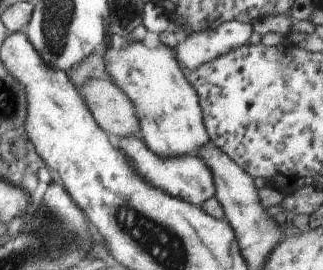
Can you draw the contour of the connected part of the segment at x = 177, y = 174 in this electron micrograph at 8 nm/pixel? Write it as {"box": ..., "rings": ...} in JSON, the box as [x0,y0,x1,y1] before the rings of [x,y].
{"box":[118,135,216,206],"rings":[[[139,135],[132,137],[118,138],[118,147],[122,149],[124,155],[128,155],[132,167],[154,187],[162,189],[164,193],[179,197],[192,203],[192,205],[201,206],[204,201],[208,201],[215,196],[216,186],[214,185],[214,177],[212,170],[202,157],[196,154],[184,155],[184,157],[162,157],[160,153],[152,153],[152,149],[148,147],[146,141]]]}

